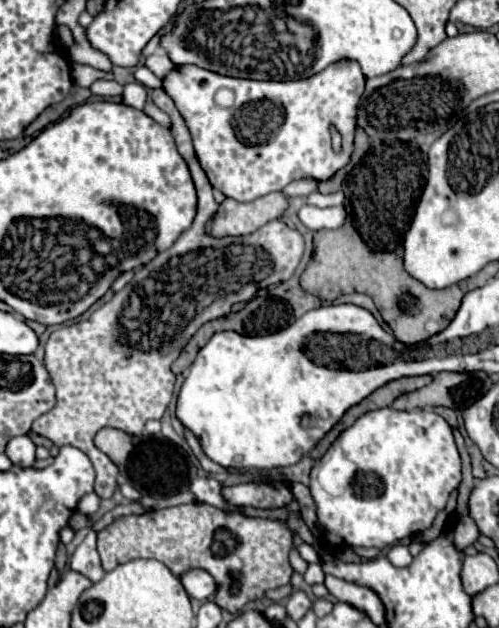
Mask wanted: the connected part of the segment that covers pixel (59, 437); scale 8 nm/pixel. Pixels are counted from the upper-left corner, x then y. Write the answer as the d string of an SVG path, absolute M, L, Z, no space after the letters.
M164 89L154 91L154 103L170 115L172 137L192 173L198 191L196 219L170 249L152 259L152 265L146 265L148 275L142 275L140 271L134 273L134 279L122 289L122 299L116 297L96 309L92 319L62 327L50 335L44 363L56 387L56 405L32 425L34 433L50 439L56 447L72 445L90 457L96 469L94 491L100 499L110 499L116 491L118 467L94 445L94 435L102 427L116 427L130 435L142 435L144 423L148 419L160 419L172 399L176 379L170 365L190 337L206 321L228 315L234 303L250 301L258 291L258 281L268 277L272 269L278 281L292 277L304 253L302 235L280 219L270 221L244 237L212 237L206 231L206 223L214 217L212 185L196 159L188 127Z

